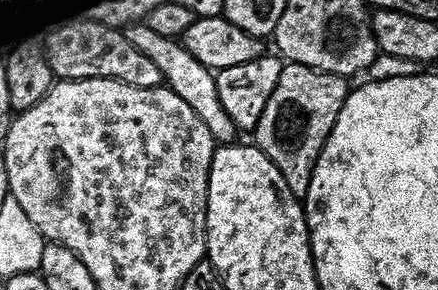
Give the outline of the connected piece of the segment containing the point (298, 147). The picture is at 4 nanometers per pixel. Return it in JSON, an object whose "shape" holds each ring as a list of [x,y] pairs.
{"shape":[[[298,62],[282,65],[279,84],[263,110],[255,131],[255,144],[268,156],[271,164],[279,168],[287,188],[296,198],[304,199],[311,184],[313,169],[319,152],[329,138],[331,128],[347,100],[351,86],[339,74],[325,74]]]}

